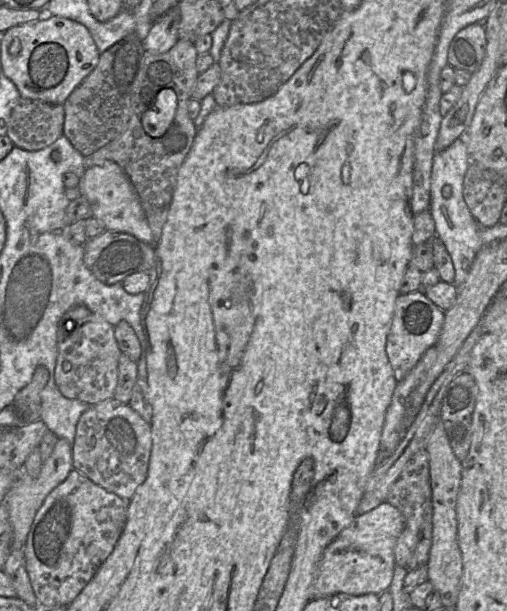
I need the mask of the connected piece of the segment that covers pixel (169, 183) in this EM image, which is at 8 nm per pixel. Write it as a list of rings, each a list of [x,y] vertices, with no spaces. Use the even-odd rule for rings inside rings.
[[[136,33],[125,36],[101,52],[95,68],[81,81],[65,100],[63,134],[73,147],[85,157],[85,168],[106,160],[117,163],[128,176],[138,193],[154,242],[159,241],[176,185],[177,173],[194,142],[197,127],[190,119],[187,103],[196,82],[198,52],[194,44],[178,39],[174,46],[160,54],[146,51],[145,40]],[[163,88],[171,88],[177,95],[178,106],[174,119],[163,136],[149,136],[142,125],[142,115],[152,104],[156,94]]]

